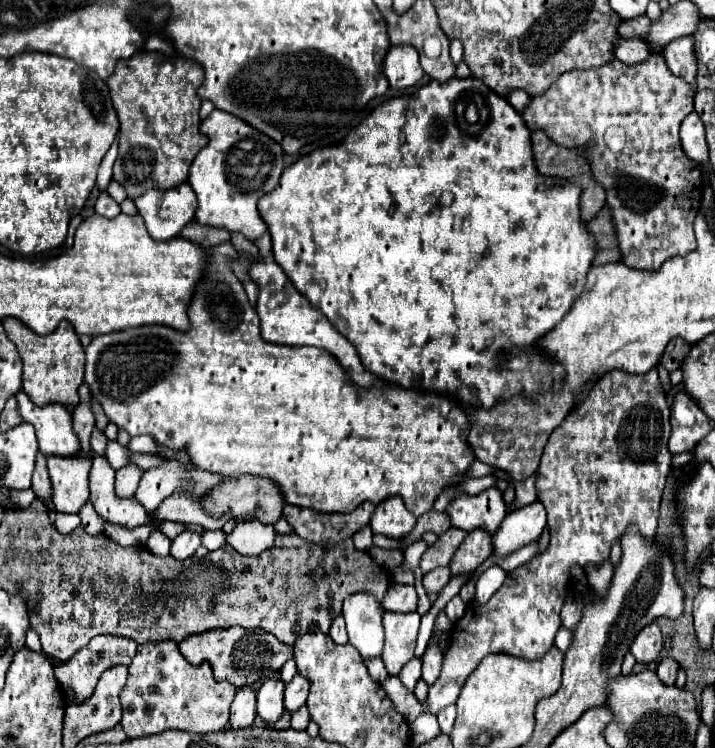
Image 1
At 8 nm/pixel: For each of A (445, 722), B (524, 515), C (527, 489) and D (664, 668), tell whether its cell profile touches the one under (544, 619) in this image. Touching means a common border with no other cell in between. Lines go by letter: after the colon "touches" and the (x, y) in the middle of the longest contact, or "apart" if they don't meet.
A: touches (444, 707)
B: touches (545, 510)
C: touches (535, 488)
D: apart

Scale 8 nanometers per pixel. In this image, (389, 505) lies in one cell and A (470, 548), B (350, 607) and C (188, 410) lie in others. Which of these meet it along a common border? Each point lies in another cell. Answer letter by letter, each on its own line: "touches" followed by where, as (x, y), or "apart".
A: apart
B: apart
C: touches (402, 501)

